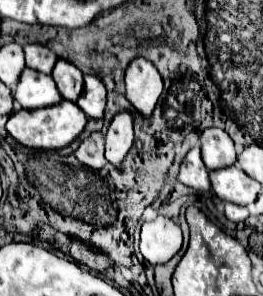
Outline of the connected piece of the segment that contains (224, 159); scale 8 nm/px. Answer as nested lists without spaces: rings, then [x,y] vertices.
[[[218,127],[206,129],[200,139],[202,139],[202,159],[210,171],[224,169],[236,163],[234,141],[224,129]]]

